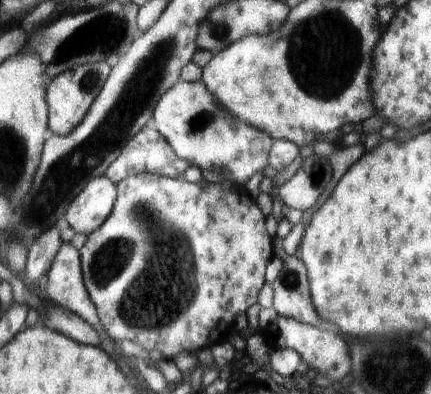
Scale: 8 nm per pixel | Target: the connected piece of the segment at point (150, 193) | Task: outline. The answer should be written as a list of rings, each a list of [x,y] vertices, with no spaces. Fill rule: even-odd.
[[[144,172],[128,176],[117,183],[119,197],[113,212],[100,228],[87,235],[87,243],[79,249],[84,285],[96,308],[100,323],[116,343],[128,339],[148,351],[158,349],[164,359],[168,360],[173,360],[181,351],[196,354],[199,350],[210,348],[218,342],[226,342],[229,333],[237,332],[233,325],[235,317],[244,313],[250,305],[257,303],[258,293],[264,285],[264,269],[272,257],[272,239],[266,233],[262,211],[256,207],[254,199],[250,199],[252,194],[245,187],[240,187],[233,182],[230,182],[230,189],[224,189],[225,183],[220,180],[216,185],[212,185],[204,179],[192,183],[183,177],[169,178]]]

